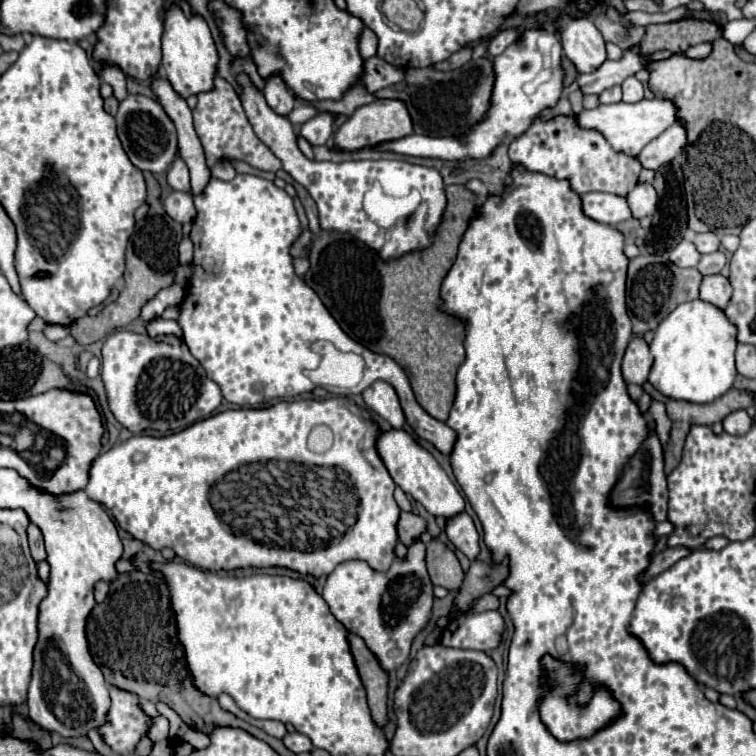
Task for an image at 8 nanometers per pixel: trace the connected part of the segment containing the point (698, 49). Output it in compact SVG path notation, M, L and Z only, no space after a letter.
M701 42L701 44L695 44L695 46L689 46L683 54L691 60L705 60L709 54L711 54L713 46L709 42Z

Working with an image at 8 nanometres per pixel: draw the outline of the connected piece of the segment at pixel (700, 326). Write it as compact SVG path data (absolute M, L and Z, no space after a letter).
M693 300L679 304L655 330L651 354L655 358L649 382L663 396L687 402L713 402L735 382L735 326L713 304Z

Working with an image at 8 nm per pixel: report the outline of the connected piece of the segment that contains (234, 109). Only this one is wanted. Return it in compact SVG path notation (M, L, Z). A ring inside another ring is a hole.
M215 76L213 90L199 92L197 98L199 98L199 102L193 108L193 126L201 140L201 146L205 150L205 160L207 160L209 168L213 168L219 160L225 160L225 158L243 160L259 170L269 170L269 172L277 172L281 168L281 160L255 136L253 128L243 112L239 96L227 80Z

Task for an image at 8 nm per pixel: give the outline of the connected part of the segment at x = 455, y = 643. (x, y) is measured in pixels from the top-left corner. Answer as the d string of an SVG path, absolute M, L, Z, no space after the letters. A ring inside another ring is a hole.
M495 610L453 618L441 634L441 644L449 648L473 648L491 652L499 646L505 622Z

